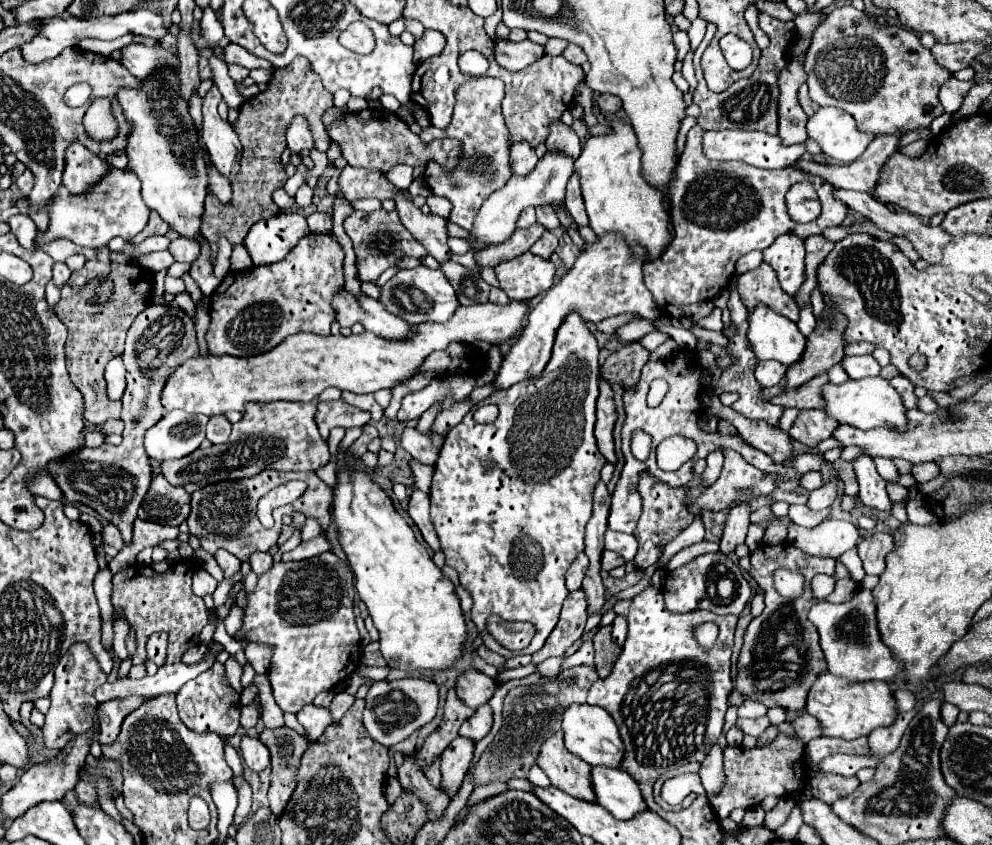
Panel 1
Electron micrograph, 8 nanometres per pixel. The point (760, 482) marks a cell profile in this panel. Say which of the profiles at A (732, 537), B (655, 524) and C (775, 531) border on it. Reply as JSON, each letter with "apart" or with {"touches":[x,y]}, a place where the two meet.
{"A":{"touches":[736,502]},"B":{"touches":[689,509]},"C":"apart"}

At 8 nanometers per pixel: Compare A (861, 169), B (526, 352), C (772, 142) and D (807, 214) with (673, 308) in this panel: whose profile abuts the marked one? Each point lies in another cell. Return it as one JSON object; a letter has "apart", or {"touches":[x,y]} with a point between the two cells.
{"A":{"touches":[813,175]},"B":{"touches":[649,289]},"C":{"touches":[736,160]},"D":{"touches":[815,194]}}

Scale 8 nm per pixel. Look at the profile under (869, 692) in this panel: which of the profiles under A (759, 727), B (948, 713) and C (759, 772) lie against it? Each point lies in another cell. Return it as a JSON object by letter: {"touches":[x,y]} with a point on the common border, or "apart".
{"A":"apart","B":"apart","C":{"touches":[816,719]}}

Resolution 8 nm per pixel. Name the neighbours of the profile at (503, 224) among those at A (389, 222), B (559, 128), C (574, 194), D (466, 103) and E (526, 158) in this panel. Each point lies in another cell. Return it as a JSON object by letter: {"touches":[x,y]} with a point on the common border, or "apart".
{"A":"apart","B":{"touches":[562,151]},"C":{"touches":[565,199]},"D":{"touches":[485,199]},"E":{"touches":[529,171]}}

